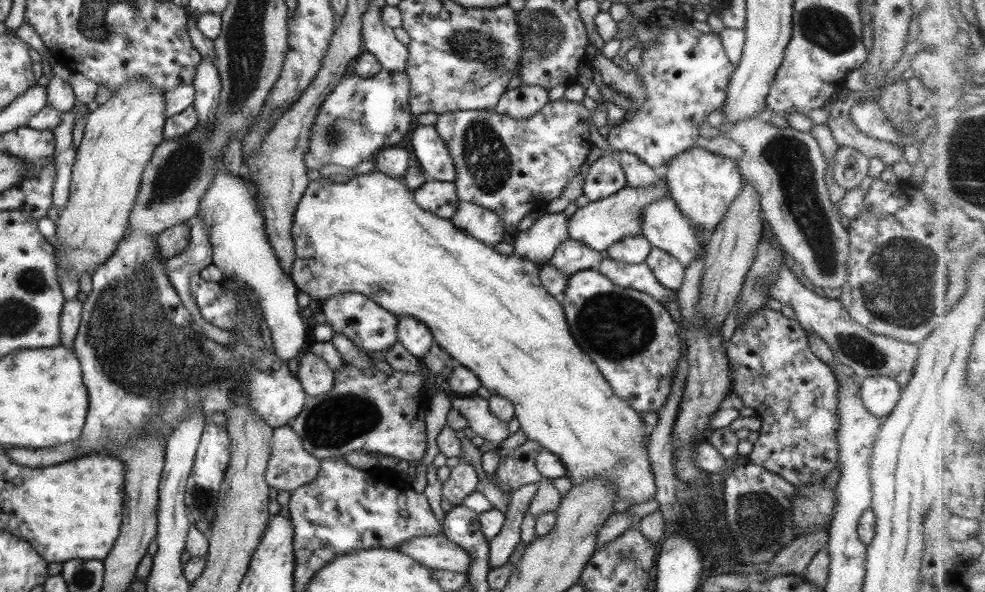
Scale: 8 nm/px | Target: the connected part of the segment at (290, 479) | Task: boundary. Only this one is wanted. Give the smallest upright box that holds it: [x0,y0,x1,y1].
[264,425,319,495]

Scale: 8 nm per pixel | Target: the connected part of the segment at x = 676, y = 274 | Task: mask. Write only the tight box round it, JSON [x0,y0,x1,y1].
[644,247,684,290]

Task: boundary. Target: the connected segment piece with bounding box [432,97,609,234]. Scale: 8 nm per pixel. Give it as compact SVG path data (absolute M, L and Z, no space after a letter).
M562 97L555 101L548 100L537 114L521 120L499 116L489 109L454 110L438 114L432 125L453 159L456 170L453 184L458 200L471 202L494 212L503 221L504 231L515 234L517 224L523 216L542 209L546 203L557 198L569 184L569 179L578 173L593 146L589 140L591 123L596 128L609 124L607 109L603 104L600 103L590 111L580 102L569 102Z

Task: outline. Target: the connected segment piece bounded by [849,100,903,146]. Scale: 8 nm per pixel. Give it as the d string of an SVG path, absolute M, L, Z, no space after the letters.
M877 100L873 102L862 102L858 101L850 107L849 116L851 122L855 125L855 128L865 136L873 138L878 141L887 141L892 143L897 143L898 145L903 146L898 142L898 132L890 125L890 122L884 117L881 107L878 105Z

